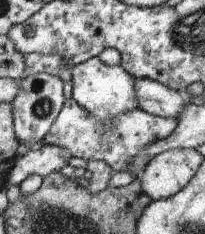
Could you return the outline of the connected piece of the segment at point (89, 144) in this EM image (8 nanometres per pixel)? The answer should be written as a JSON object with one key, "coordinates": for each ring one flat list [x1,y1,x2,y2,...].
{"coordinates":[[68,95,64,107,47,134,47,142,67,148,73,156,103,161,110,166,113,173,116,173,126,171,129,164,140,152,149,148,152,142,169,138,177,130,177,126,179,126,177,118,153,116,140,108,129,110,117,116,113,122,103,124,95,114,85,110,71,95]]}

